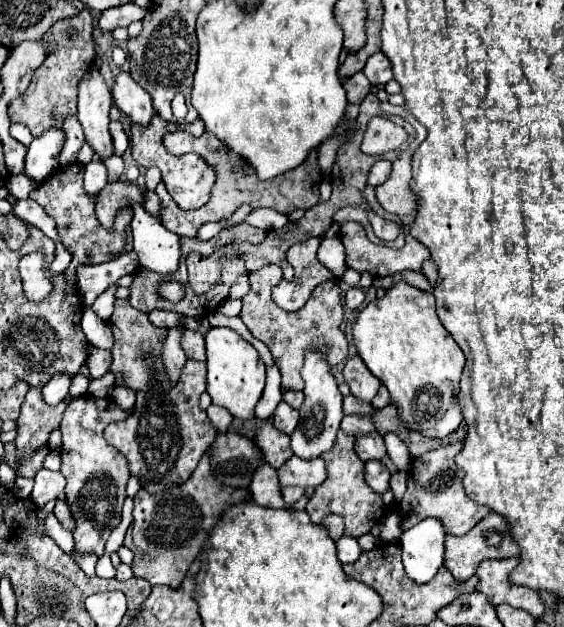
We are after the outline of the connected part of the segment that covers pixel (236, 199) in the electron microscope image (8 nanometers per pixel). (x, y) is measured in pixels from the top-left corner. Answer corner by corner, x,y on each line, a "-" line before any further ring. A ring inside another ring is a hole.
180,131
180,133
170,133
166,135
164,139
164,145
170,153
198,153
200,157
204,157
208,163
212,163
216,167
216,173
218,173
218,179
216,179
216,185
212,189
212,197
206,205
202,205
200,209
194,209
194,211
184,211
180,209
174,199
166,193
166,187
164,183
160,183
156,187
156,193
160,197
160,221
162,225
176,233
176,235
186,235
186,237
196,237
198,235
198,229
208,223
208,221
220,221
220,219
226,219
230,217
240,205
250,205
252,209
256,207
270,207
270,209
276,209
278,213
284,213
288,215
290,211
294,209
310,209
314,207
318,201
320,201
320,181
322,181
322,173
320,173
320,165
318,165
318,149
312,149
312,153
306,157
306,161
302,165
298,165
296,169
276,177
276,179
270,179
270,181
260,181
256,171
252,169
252,165
242,159
240,155
232,153
224,143
220,143
220,139
216,139
214,135
210,133
204,133
202,137
192,137
188,135
186,131

